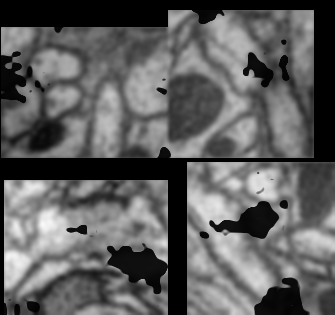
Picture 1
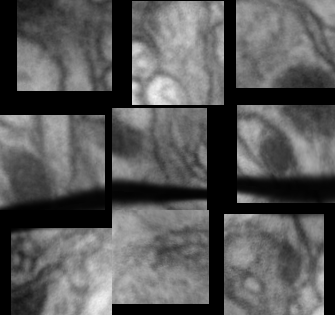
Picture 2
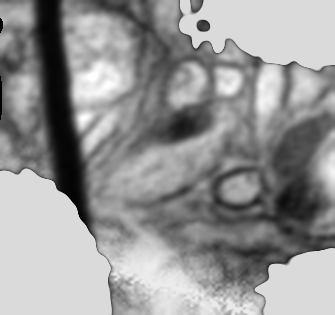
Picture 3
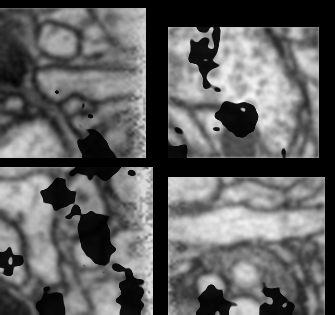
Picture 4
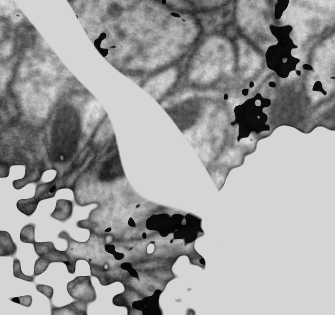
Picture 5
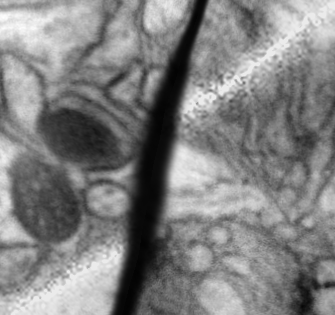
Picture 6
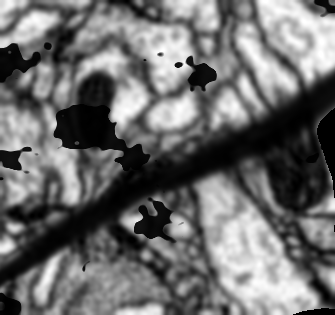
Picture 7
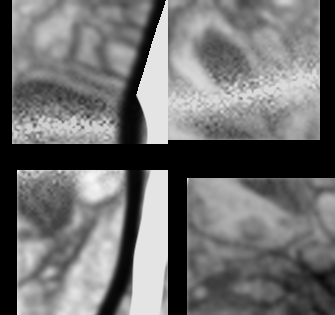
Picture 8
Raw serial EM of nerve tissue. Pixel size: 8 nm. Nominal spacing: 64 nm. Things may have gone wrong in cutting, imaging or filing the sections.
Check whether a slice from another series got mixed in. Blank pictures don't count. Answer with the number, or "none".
none

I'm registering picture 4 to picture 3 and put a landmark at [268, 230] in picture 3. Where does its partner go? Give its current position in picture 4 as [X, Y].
[34, 83]

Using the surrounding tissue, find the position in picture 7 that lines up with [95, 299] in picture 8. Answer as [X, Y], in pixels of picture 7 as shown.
[258, 265]

